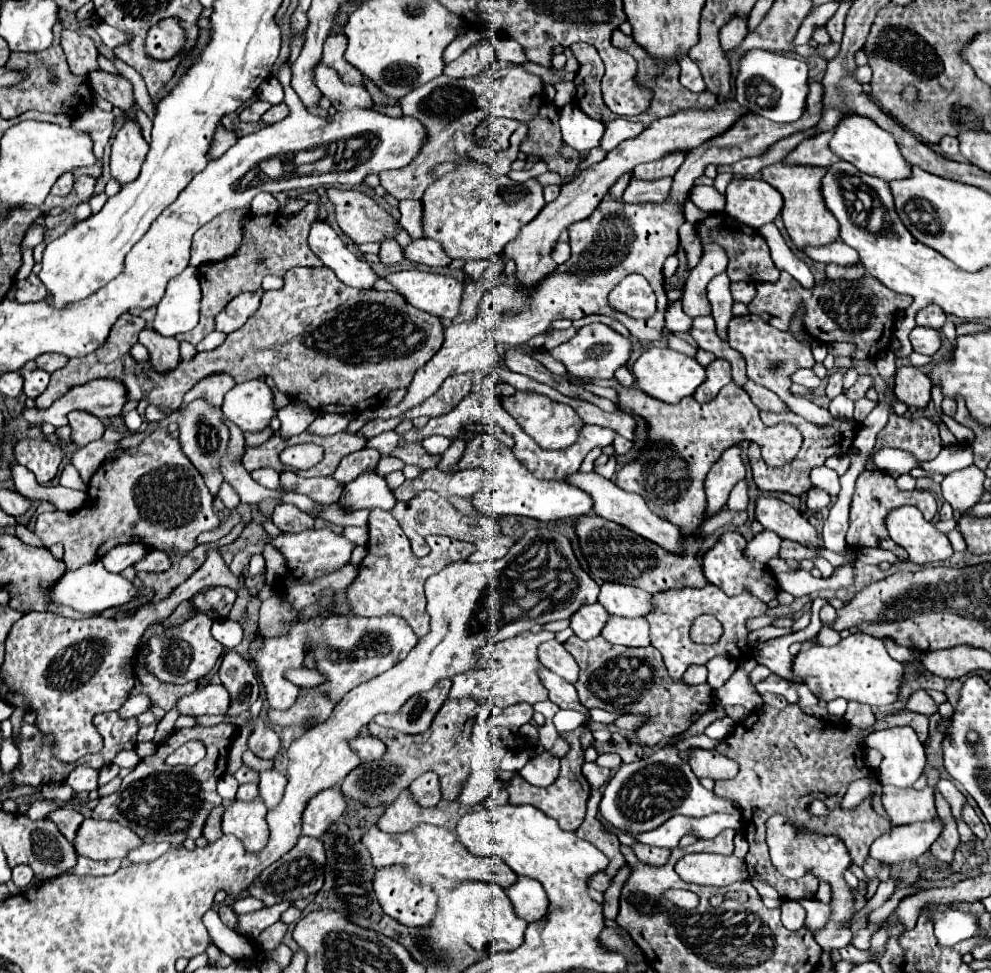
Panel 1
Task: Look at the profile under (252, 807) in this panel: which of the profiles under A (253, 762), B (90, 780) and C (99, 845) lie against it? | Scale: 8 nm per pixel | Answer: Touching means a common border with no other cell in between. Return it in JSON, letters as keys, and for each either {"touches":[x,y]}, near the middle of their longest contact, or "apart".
{"A":"apart","B":"apart","C":"apart"}

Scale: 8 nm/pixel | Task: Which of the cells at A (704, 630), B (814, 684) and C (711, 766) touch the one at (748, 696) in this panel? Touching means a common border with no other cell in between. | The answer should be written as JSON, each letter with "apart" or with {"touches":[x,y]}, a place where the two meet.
{"A":"apart","B":"apart","C":"apart"}

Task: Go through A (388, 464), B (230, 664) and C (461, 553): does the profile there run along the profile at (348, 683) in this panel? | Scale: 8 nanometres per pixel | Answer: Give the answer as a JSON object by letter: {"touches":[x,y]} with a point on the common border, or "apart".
{"A":"apart","B":{"touches":[256,672]},"C":{"touches":[392,614]}}

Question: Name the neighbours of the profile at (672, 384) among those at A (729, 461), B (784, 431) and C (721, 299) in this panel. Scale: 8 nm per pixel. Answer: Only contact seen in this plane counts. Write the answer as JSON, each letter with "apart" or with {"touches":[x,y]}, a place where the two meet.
{"A":"apart","B":{"touches":[660,399]},"C":"apart"}

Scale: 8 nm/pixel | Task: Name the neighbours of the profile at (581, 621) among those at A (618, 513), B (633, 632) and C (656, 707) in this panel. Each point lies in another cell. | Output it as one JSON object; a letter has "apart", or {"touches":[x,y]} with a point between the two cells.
{"A":"apart","B":{"touches":[604,624]},"C":{"touches":[584,639]}}

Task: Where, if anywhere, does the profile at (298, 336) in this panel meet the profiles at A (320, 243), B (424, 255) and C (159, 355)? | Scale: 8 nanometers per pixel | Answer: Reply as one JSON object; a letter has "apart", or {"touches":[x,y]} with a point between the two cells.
{"A":{"touches":[343,280]},"B":"apart","C":{"touches":[162,371]}}

